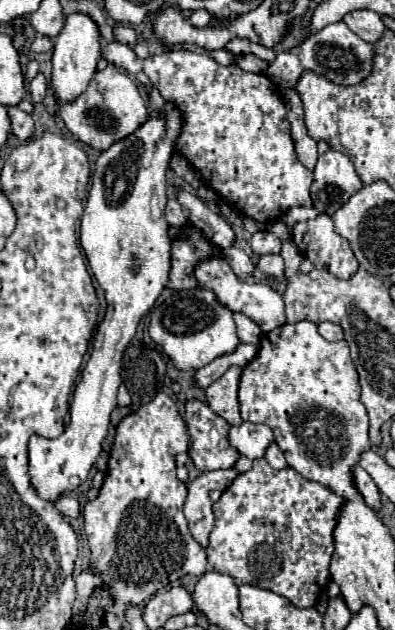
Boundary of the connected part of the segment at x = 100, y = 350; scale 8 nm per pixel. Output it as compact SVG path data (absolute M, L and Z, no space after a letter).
M165 104L165 118L159 114L151 114L149 120L131 134L131 138L125 138L123 142L111 146L105 150L97 164L93 174L93 186L89 192L87 208L81 218L81 248L85 252L85 258L89 262L89 268L99 282L99 286L105 292L107 300L107 312L103 322L97 326L97 332L93 336L93 352L87 362L87 368L81 372L81 382L75 386L73 402L69 408L71 422L65 428L65 432L59 438L45 440L39 436L33 436L29 440L29 476L31 484L35 486L37 494L47 500L55 500L61 492L75 490L81 482L87 480L89 470L97 462L101 454L101 442L107 436L107 422L109 414L117 406L117 388L121 384L121 356L131 338L135 336L135 330L141 322L141 318L153 308L155 300L161 296L169 282L171 272L171 238L167 234L169 224L165 220L165 172L169 166L169 158L173 152L175 138L181 130L181 114L175 106Z

